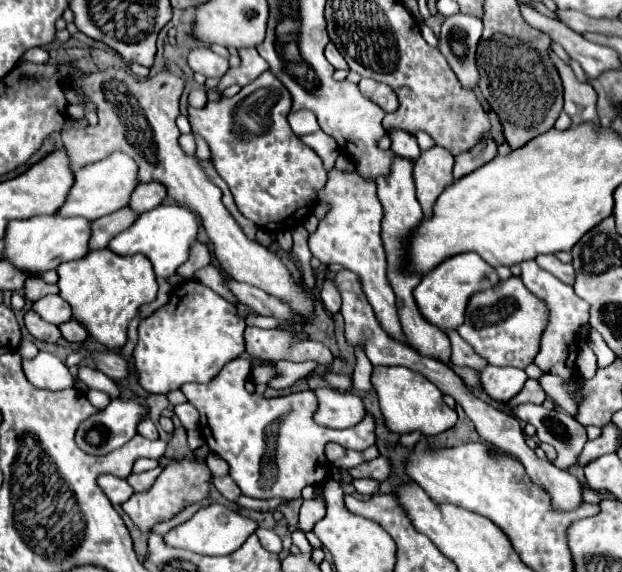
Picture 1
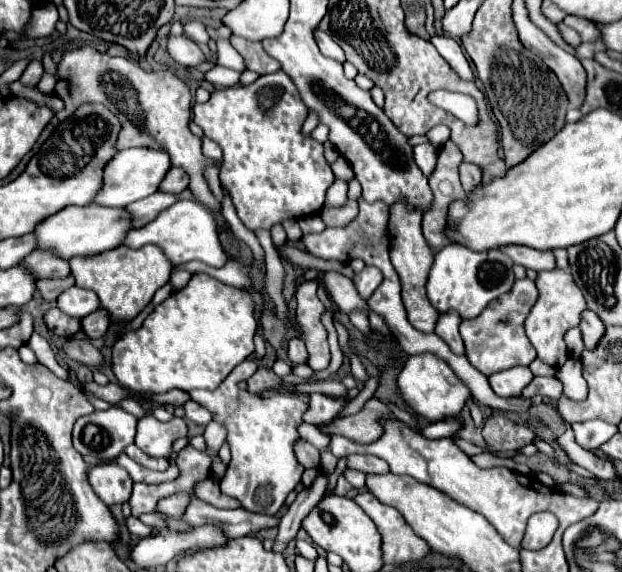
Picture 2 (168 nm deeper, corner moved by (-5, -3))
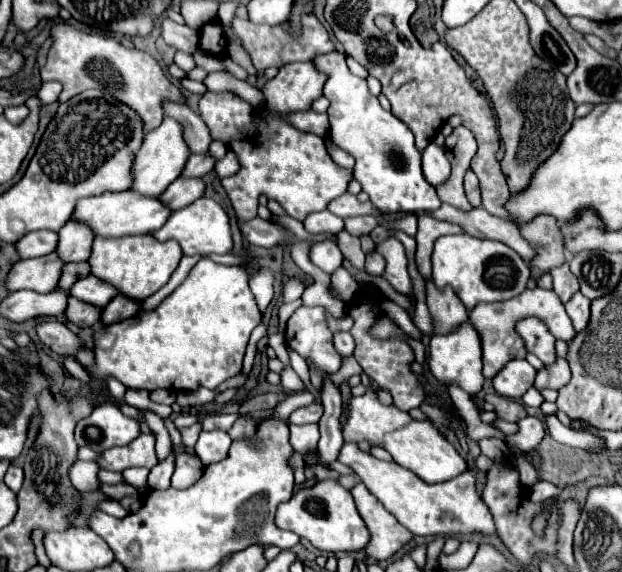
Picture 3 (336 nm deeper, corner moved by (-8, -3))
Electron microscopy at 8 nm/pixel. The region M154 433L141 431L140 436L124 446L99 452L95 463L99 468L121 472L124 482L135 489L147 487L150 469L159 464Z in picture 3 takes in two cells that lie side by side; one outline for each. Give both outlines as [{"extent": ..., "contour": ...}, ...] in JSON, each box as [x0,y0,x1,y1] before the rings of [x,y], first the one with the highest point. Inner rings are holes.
[{"extent":[95,431,159,472],"contour":[[[141,431],[140,436],[124,446],[108,448],[99,452],[95,463],[99,468],[111,472],[123,472],[126,468],[152,467],[159,464],[155,451],[156,436],[154,433]]]},{"extent":[122,467,150,489],"contour":[[[131,467],[126,468],[122,472],[122,478],[129,486],[135,489],[142,489],[147,487],[150,469],[145,467]]]}]

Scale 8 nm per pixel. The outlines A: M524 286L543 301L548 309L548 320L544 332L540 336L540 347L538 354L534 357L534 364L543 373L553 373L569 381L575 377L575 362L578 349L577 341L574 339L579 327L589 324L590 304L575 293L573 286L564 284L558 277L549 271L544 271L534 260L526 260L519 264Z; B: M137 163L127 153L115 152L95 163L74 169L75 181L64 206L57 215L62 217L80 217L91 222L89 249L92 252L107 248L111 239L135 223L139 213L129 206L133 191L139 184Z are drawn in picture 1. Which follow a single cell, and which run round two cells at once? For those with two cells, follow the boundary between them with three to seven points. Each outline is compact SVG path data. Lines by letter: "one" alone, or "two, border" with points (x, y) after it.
A: one
B: two, border (128, 206), (118, 208), (114, 212), (100, 216), (91, 222)

